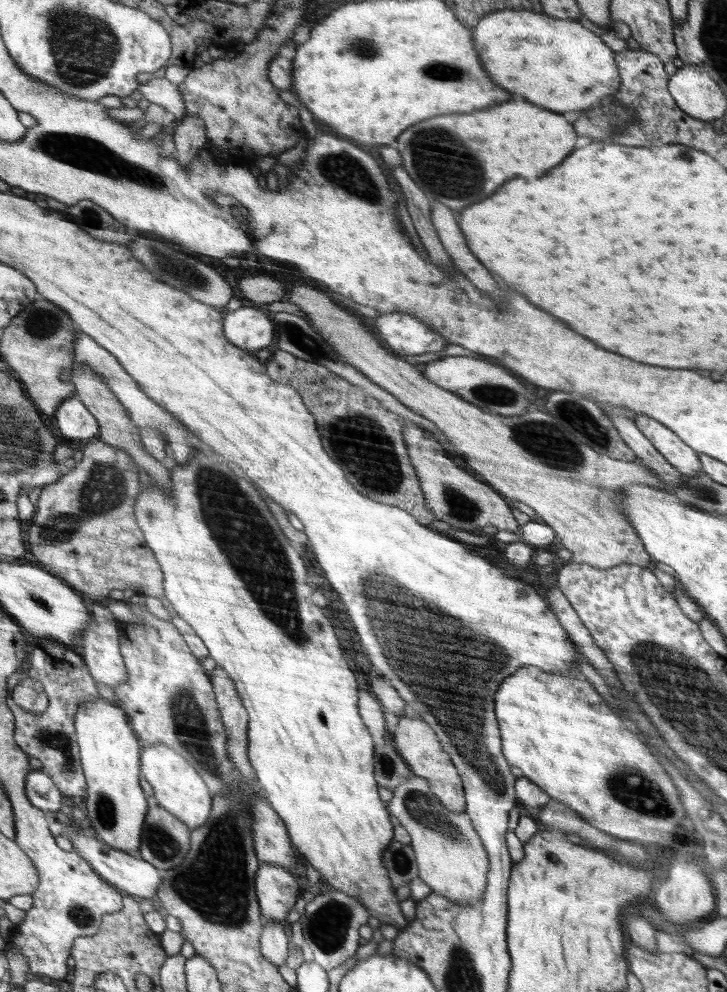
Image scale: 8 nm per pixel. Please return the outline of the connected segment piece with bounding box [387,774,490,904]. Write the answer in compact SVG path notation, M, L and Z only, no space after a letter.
M414 774L393 790L392 799L387 803L392 816L408 831L419 878L430 886L432 893L438 893L457 904L481 900L487 888L490 857L468 813L453 814L450 809L444 808L439 797L430 791L430 781Z

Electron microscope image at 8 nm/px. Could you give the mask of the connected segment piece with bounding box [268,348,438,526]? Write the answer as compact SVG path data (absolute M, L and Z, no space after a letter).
M276 348L272 354L274 356L268 362L271 379L291 385L298 391L305 408L315 416L326 454L342 466L346 480L356 484L364 496L370 496L380 504L406 509L416 520L431 526L438 516L427 508L422 486L418 486L418 472L410 459L404 437L408 420L364 393L359 385L352 384L322 365L306 362Z

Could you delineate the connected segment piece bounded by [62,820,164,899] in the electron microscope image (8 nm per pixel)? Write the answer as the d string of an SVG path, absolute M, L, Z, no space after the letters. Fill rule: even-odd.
M64 820L64 824L66 827L62 836L70 836L70 840L74 842L74 851L78 852L88 862L91 862L95 870L106 878L108 883L115 885L125 894L133 895L136 898L151 899L159 896L158 890L161 885L164 885L164 878L157 866L154 866L142 856L132 855L113 848L98 837L94 838L94 836L78 834L78 832L74 831L69 821Z

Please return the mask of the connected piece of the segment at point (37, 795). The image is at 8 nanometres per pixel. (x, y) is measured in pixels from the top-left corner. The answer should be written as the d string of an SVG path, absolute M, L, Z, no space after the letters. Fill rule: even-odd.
M33 770L28 775L27 795L36 807L50 811L52 815L62 810L62 798L65 794L60 790L51 773Z

